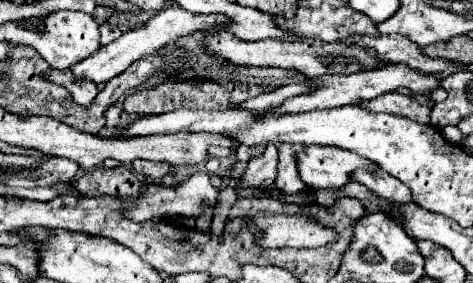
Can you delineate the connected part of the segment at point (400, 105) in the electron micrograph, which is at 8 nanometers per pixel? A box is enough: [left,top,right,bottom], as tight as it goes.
[357,93,433,123]

